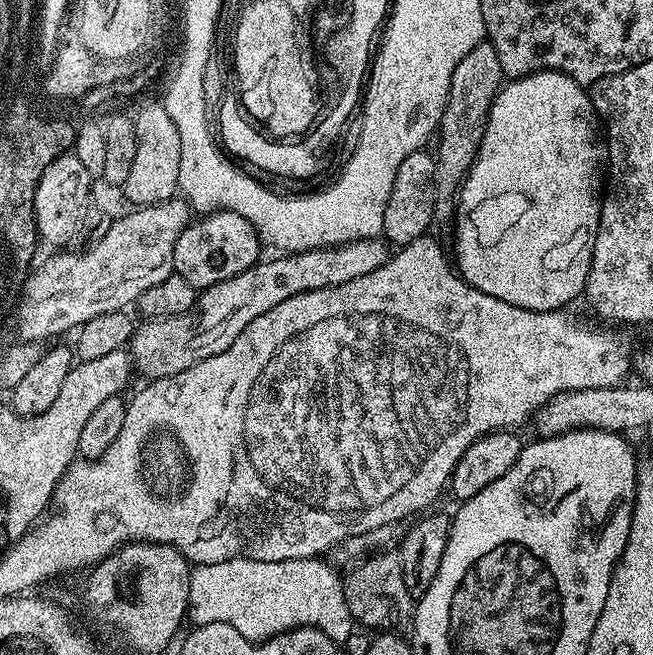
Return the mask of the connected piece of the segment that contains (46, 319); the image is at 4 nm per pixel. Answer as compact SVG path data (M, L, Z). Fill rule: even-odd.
M173 198L163 200L161 204L140 206L128 211L132 212L126 213L121 220L116 218L111 221L106 234L99 238L98 242L94 242L92 248L77 252L57 251L60 252L57 256L42 262L40 260L31 269L18 299L20 313L16 316L16 328L20 331L18 334L20 340L45 342L44 340L50 339L51 336L60 336L68 331L71 333L90 318L98 318L98 314L118 312L135 305L142 290L150 290L150 286L158 286L162 278L173 275L174 242L178 242L178 234L182 234L182 230L186 230L186 226L194 219L188 201L183 198Z

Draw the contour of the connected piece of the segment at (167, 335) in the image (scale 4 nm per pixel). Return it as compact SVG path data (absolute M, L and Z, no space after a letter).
M377 238L355 240L334 248L280 254L275 257L277 260L265 259L250 270L242 270L242 274L234 278L226 278L226 282L203 289L196 297L196 305L186 310L186 314L174 314L161 320L144 320L141 328L139 325L128 341L126 351L132 358L132 367L148 380L182 374L182 370L206 358L222 354L222 350L226 350L230 342L234 342L234 338L238 338L238 334L242 334L242 330L246 330L246 326L258 318L258 314L274 310L278 302L286 302L286 298L294 298L294 294L322 290L362 278L362 274L370 274L370 270L378 270L378 266L386 264L389 255L389 245Z

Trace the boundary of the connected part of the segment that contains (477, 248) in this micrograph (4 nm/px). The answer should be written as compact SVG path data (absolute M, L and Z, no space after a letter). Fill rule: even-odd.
M535 72L529 76L518 76L509 79L507 83L501 87L500 92L494 98L494 102L488 111L488 121L484 127L484 133L480 139L478 146L478 154L472 163L472 169L468 172L468 177L464 180L464 185L460 188L460 195L456 206L456 214L454 217L454 225L456 224L456 260L454 256L454 264L458 269L459 275L463 276L468 284L472 284L478 290L482 290L482 294L490 294L494 298L498 298L502 302L510 302L510 306L515 308L525 308L531 312L554 312L564 310L569 307L571 300L580 300L584 295L584 287L588 281L588 275L592 269L592 247L594 246L594 238L598 234L598 222L600 221L600 202L602 199L602 189L606 184L606 144L602 139L602 128L598 123L598 117L592 108L592 97L586 91L585 85L580 84L576 80L571 80L566 74L561 72Z

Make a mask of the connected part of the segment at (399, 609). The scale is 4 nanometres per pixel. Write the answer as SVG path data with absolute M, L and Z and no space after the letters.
M380 550L359 563L343 577L346 603L353 621L357 625L365 624L372 630L396 630L399 624L409 619L414 612L414 598L410 590L406 590L406 582L402 579L402 562L396 550Z

